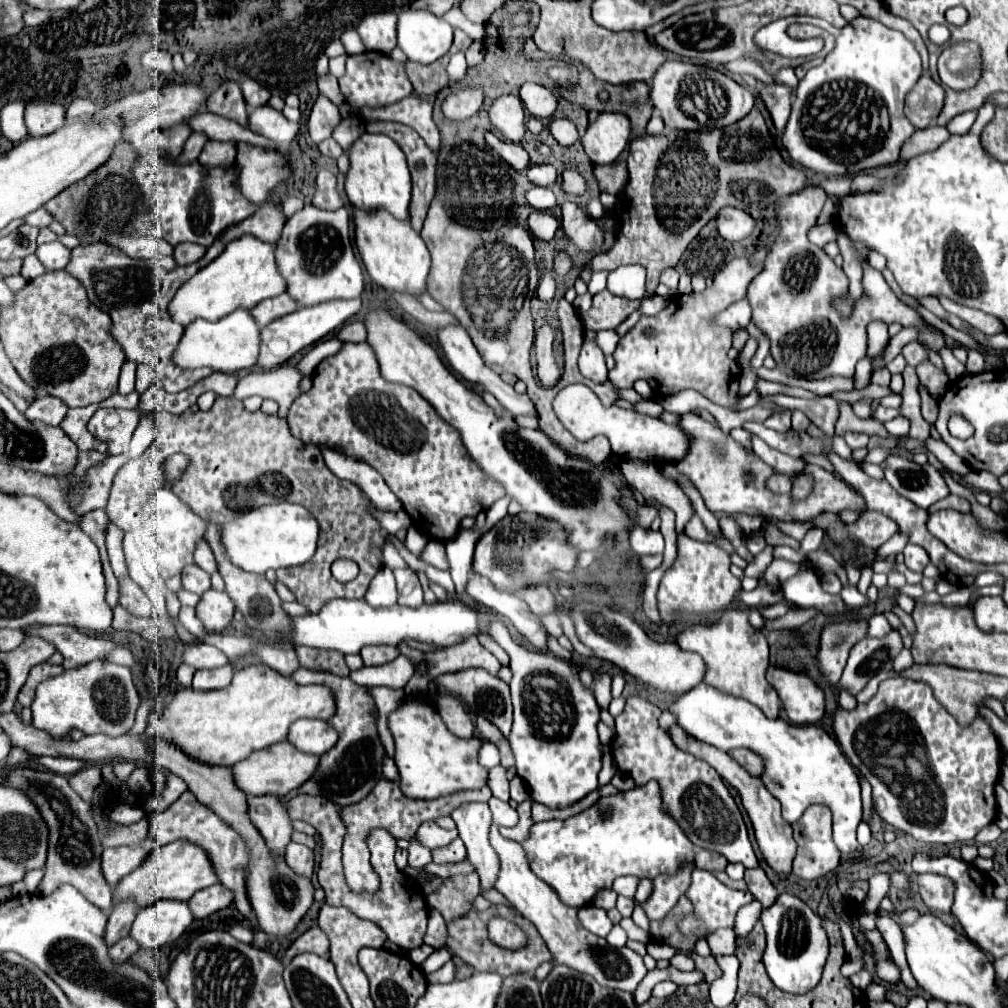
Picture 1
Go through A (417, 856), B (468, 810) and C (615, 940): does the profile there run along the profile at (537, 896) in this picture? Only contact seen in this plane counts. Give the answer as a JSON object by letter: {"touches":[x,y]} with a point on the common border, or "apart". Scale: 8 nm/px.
{"A":"apart","B":{"touches":[492,845]},"C":{"touches":[613,945]}}

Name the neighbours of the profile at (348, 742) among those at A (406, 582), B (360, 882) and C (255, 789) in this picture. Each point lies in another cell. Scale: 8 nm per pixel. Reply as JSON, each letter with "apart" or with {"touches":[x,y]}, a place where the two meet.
{"A":"apart","B":{"touches":[364,797]},"C":{"touches":[307,779]}}

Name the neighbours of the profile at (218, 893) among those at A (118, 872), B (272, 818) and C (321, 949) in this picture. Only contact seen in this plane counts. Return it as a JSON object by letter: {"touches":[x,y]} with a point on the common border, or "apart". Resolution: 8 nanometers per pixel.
{"A":"apart","B":"apart","C":"apart"}

